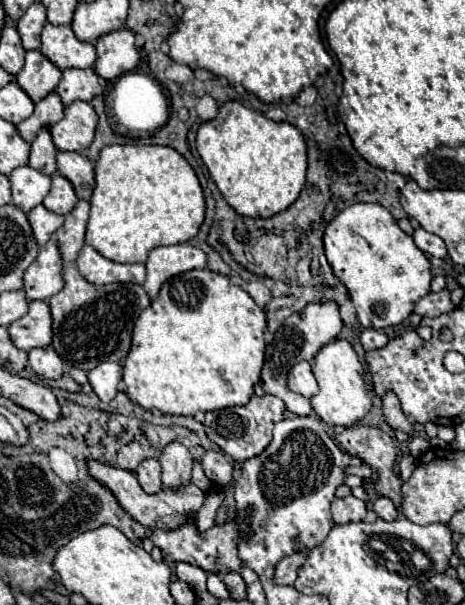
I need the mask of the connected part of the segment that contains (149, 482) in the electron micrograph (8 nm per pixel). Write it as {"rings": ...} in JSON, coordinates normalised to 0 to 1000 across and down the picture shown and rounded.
{"rings":[[[323,759],[323,762],[305,762],[305,769],[292,775],[292,792],[305,802],[305,808],[323,818],[344,815],[353,808],[348,792],[344,792],[344,765],[340,759]]]}

